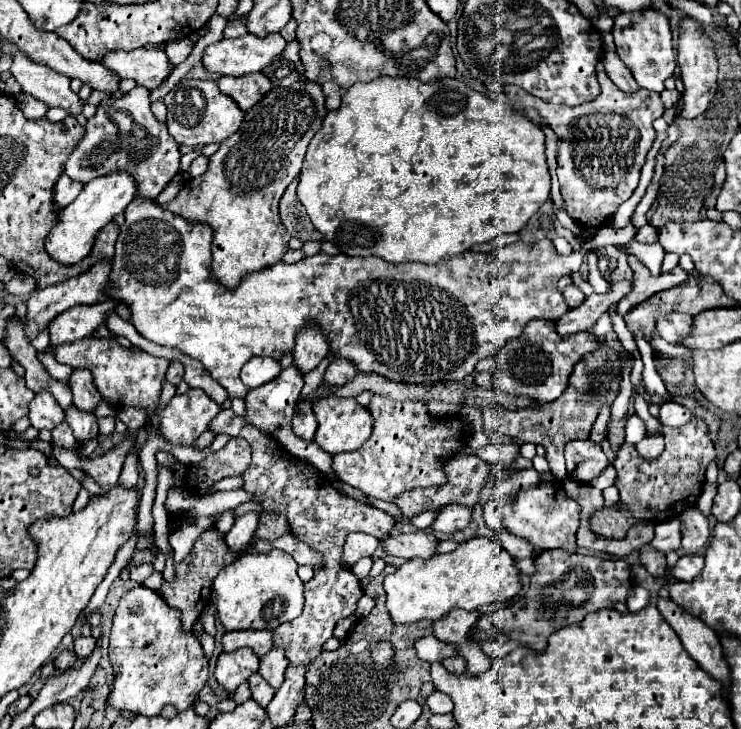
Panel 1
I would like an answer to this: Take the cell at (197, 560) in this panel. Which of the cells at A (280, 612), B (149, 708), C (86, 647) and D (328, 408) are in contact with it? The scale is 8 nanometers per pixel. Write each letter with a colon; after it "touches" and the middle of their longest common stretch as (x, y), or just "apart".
A: touches (218, 573)
B: touches (174, 607)
C: apart
D: apart

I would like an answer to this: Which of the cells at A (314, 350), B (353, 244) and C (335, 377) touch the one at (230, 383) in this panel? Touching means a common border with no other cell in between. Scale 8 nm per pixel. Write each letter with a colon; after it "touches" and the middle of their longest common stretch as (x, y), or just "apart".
A: touches (319, 328)
B: touches (403, 262)
C: touches (348, 359)

